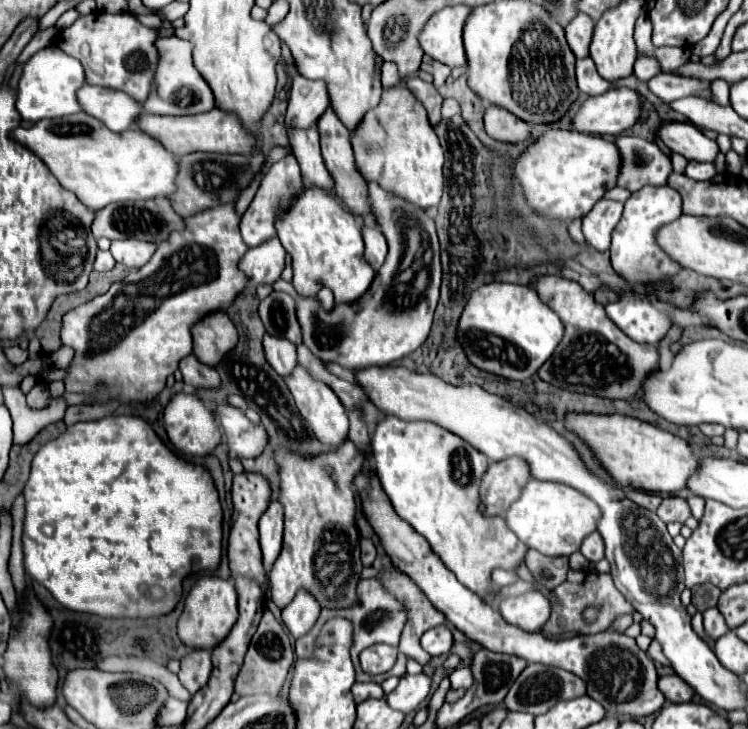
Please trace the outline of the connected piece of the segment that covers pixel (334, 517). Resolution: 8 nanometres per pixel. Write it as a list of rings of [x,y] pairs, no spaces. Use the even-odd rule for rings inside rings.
[[[349,440],[337,452],[329,452],[317,456],[313,460],[303,460],[299,454],[289,450],[277,450],[275,460],[281,474],[281,496],[279,502],[285,508],[285,536],[283,536],[283,550],[271,568],[271,600],[277,608],[285,608],[299,590],[309,592],[321,608],[349,608],[357,606],[357,584],[361,580],[363,564],[359,556],[359,532],[355,528],[355,488],[353,478],[361,472],[365,460],[371,458],[361,454],[359,448]]]

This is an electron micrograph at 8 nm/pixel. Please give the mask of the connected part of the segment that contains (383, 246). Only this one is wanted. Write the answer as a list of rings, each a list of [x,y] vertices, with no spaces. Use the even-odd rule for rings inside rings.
[[[361,228],[363,240],[365,240],[365,258],[373,266],[373,270],[379,270],[387,256],[387,240],[379,228]]]

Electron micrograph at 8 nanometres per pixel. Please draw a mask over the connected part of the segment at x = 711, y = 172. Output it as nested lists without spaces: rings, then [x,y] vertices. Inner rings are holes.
[[[691,160],[685,174],[689,178],[693,178],[693,180],[711,180],[717,174],[717,170],[715,170],[715,164],[713,162],[697,162],[697,160]]]

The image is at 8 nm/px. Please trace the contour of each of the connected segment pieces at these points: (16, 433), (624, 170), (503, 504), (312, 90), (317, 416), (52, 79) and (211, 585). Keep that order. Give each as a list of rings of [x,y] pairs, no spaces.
[[[5,388],[3,396],[5,396],[5,406],[11,412],[14,444],[31,442],[31,438],[39,434],[39,430],[63,420],[67,409],[67,406],[62,406],[65,403],[63,397],[53,398],[50,404],[41,410],[29,408],[19,388]]]
[[[621,136],[615,142],[621,150],[621,174],[619,186],[635,192],[643,186],[665,186],[669,174],[673,172],[671,158],[655,144],[635,136]]]
[[[507,458],[493,462],[483,476],[481,498],[487,514],[505,514],[511,502],[521,496],[521,490],[531,480],[531,468],[523,458]]]
[[[293,74],[293,88],[289,96],[289,106],[285,114],[285,126],[287,128],[311,128],[317,118],[329,108],[329,94],[327,86],[321,80],[307,80]]]
[[[297,364],[297,366],[293,368],[293,372],[291,372],[289,376],[285,376],[283,380],[285,380],[287,388],[289,388],[291,394],[293,394],[295,404],[297,404],[301,416],[307,420],[309,428],[313,430],[313,434],[315,434],[321,442],[325,442],[325,444],[339,444],[339,442],[343,442],[343,440],[347,438],[347,432],[349,432],[347,412],[345,412],[343,404],[339,402],[337,394],[335,394],[325,382],[313,378],[313,376],[309,374],[309,370],[303,368],[303,366],[299,366],[299,364]]]
[[[47,46],[37,54],[33,54],[23,66],[23,72],[17,84],[17,100],[15,100],[17,112],[27,122],[39,122],[43,118],[77,114],[81,110],[75,98],[75,90],[79,90],[79,86],[83,84],[85,84],[85,72],[81,62],[67,56],[57,46]]]
[[[203,576],[193,586],[193,590],[189,592],[189,596],[185,600],[185,608],[183,608],[183,614],[177,624],[177,634],[185,646],[213,650],[227,638],[227,634],[231,632],[235,622],[237,622],[237,590],[235,590],[235,586],[221,578]]]

